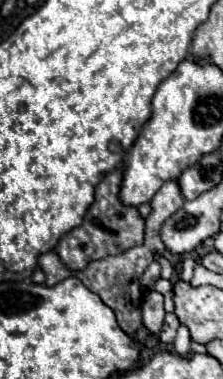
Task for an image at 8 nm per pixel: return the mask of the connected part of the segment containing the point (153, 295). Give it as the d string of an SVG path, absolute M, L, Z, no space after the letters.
M147 292L143 298L143 324L151 334L159 334L161 326L163 326L163 318L165 318L165 310L163 310L163 296L159 292Z

